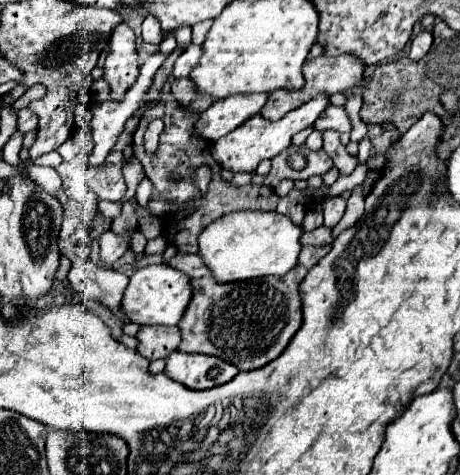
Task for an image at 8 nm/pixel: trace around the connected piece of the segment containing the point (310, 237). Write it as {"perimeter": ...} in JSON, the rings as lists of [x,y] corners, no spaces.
{"perimeter":[[[318,227],[302,235],[302,245],[328,245],[332,243],[332,235],[328,227]]]}

